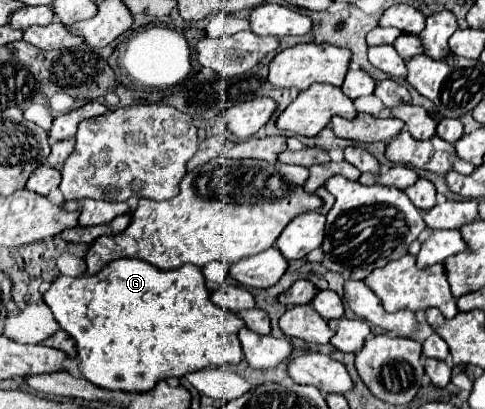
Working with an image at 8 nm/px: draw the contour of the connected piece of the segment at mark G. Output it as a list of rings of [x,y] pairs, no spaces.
[[[115,259],[97,275],[63,277],[59,275],[43,293],[57,323],[77,343],[79,371],[93,385],[113,391],[149,391],[157,381],[183,377],[205,367],[231,367],[243,359],[237,331],[245,325],[237,313],[221,309],[205,287],[205,277],[197,265],[177,269],[157,269],[141,259]]]

